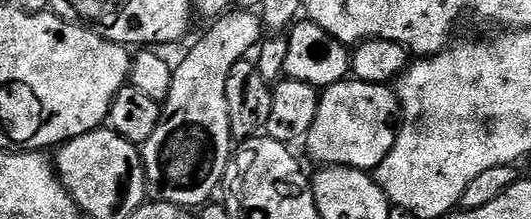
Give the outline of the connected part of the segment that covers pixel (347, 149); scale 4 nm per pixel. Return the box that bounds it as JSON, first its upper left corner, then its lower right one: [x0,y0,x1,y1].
[305,77,399,173]

